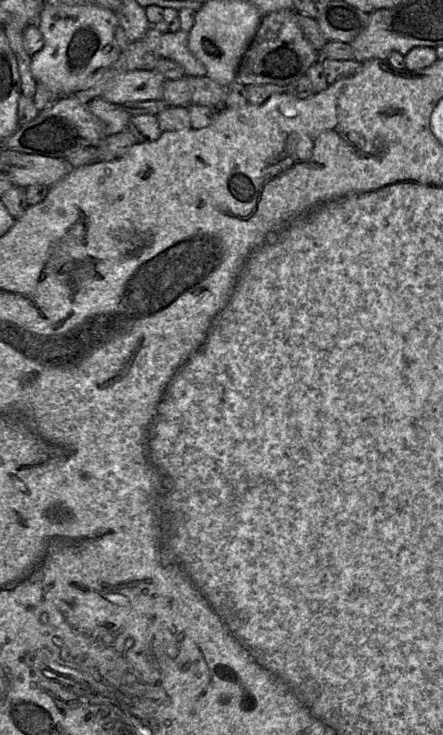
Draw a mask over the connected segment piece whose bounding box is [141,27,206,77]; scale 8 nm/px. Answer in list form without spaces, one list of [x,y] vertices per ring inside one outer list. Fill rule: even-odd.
[[[152,27],[141,40],[160,58],[172,60],[182,66],[185,75],[205,76],[205,67],[189,51],[188,36],[189,32],[182,29],[176,32],[159,32]]]

